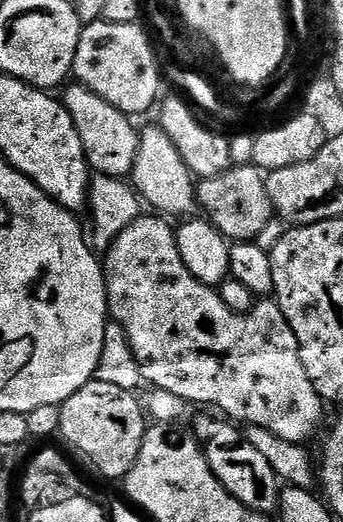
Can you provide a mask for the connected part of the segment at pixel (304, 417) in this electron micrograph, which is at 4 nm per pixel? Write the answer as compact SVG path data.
M141 215L130 223L103 257L109 316L125 329L144 380L156 389L179 395L187 403L210 405L230 422L261 427L287 443L309 443L321 429L327 405L315 391L311 379L307 379L299 339L295 339L295 331L291 331L291 323L287 323L276 300L258 300L246 315L233 313L214 286L204 285L187 271L179 255L174 226L169 226L172 224L160 216L149 216L153 217Z

